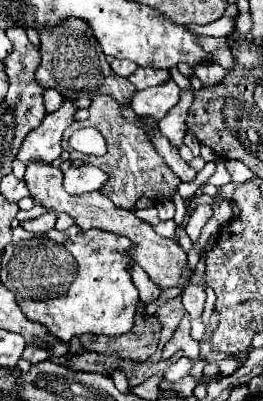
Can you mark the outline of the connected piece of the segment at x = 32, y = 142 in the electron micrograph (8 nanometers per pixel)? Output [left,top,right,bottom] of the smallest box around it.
[16,101,76,163]

